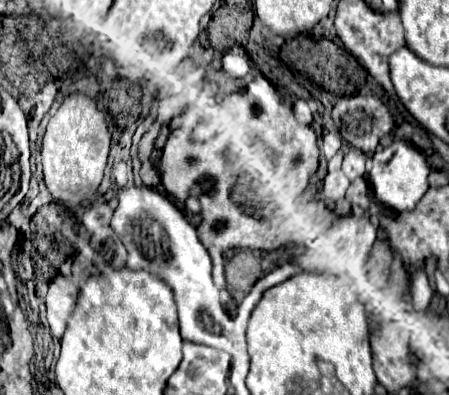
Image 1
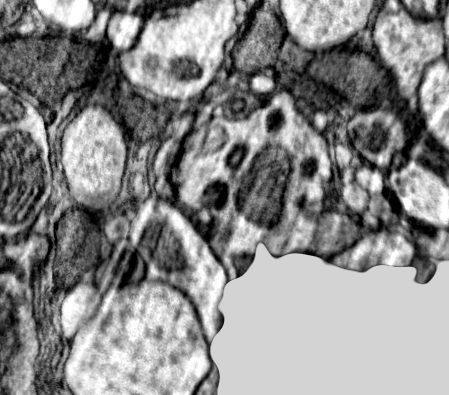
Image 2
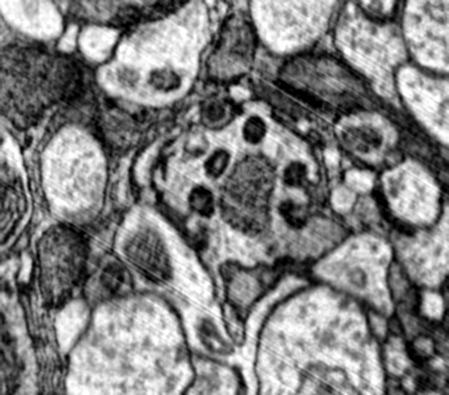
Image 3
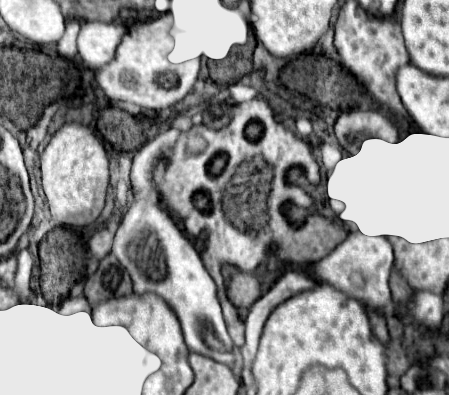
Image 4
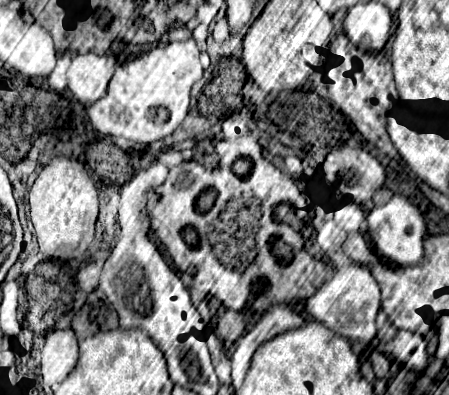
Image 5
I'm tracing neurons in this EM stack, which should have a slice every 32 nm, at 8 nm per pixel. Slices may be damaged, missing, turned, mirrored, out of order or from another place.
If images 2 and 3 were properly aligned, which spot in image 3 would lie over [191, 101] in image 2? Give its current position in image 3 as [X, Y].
[170, 108]

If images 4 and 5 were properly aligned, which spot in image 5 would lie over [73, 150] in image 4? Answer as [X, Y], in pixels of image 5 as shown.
[62, 182]

